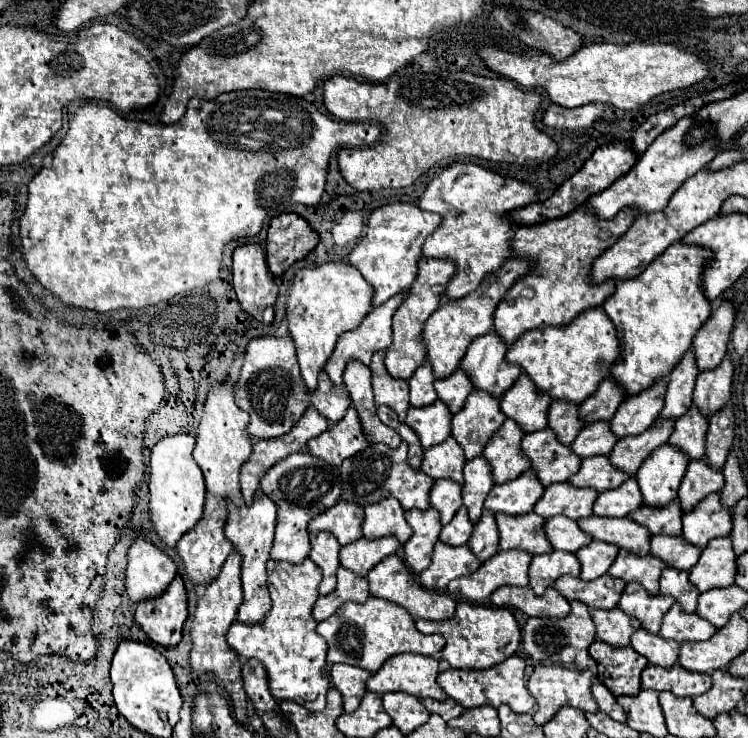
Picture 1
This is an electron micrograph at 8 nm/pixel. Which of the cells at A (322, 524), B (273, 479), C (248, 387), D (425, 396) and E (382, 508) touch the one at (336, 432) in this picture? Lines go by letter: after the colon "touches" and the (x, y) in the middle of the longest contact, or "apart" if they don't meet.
A: apart
B: touches (319, 458)
C: touches (342, 416)
D: apart
E: apart

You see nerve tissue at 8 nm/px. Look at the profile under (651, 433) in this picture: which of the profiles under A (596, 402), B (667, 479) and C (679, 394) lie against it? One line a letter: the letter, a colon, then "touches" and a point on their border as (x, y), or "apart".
A: apart
B: touches (647, 456)
C: touches (666, 418)

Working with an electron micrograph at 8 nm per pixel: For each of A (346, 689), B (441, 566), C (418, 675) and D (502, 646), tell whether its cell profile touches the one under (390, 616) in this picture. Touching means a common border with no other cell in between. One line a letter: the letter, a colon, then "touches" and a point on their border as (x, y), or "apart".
A: touches (353, 666)
B: apart
C: touches (404, 652)
D: touches (431, 633)

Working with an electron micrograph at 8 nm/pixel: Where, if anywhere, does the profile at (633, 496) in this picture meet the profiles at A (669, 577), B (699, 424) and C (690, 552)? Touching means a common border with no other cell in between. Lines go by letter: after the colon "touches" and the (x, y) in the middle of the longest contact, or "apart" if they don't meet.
A: apart
B: apart
C: apart

